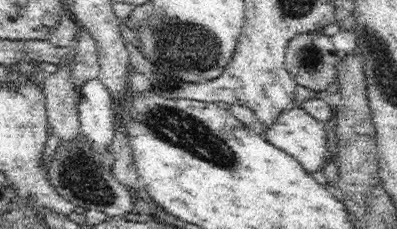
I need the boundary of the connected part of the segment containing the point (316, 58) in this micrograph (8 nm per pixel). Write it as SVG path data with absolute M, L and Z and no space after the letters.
M308 31L289 41L285 68L298 85L323 92L336 80L337 60L330 36L321 31Z

